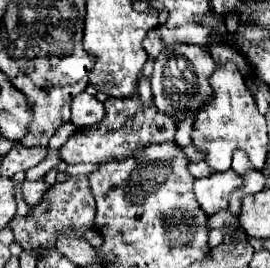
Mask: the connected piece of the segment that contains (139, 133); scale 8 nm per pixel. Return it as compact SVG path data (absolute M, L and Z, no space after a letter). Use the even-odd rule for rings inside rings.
M139 93L129 97L129 103L109 103L105 101L105 119L99 125L79 129L69 137L69 141L59 149L59 157L65 163L107 163L113 159L127 159L135 155L137 149L149 143L165 143L175 137L175 123L167 115L159 113L155 103L145 107Z

